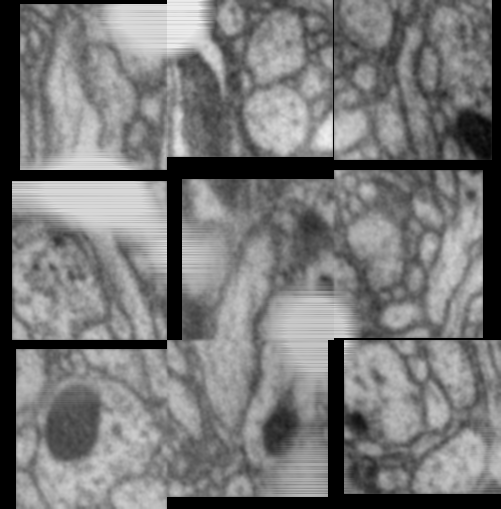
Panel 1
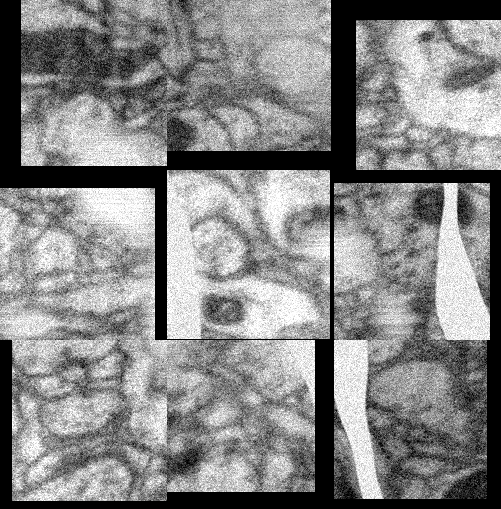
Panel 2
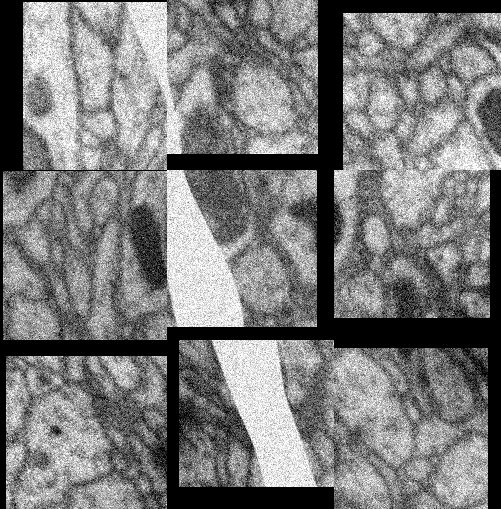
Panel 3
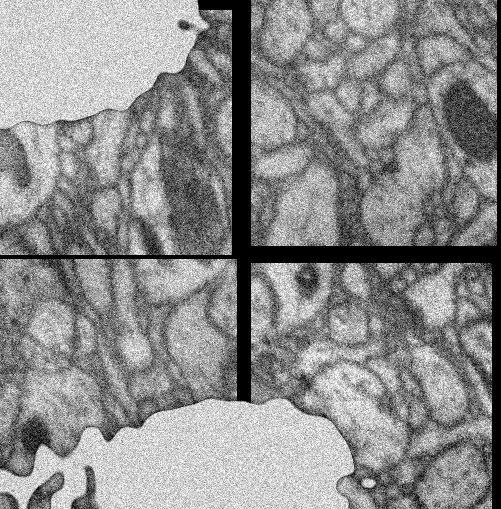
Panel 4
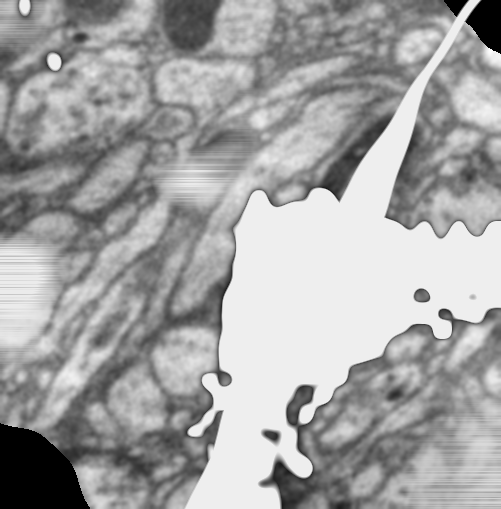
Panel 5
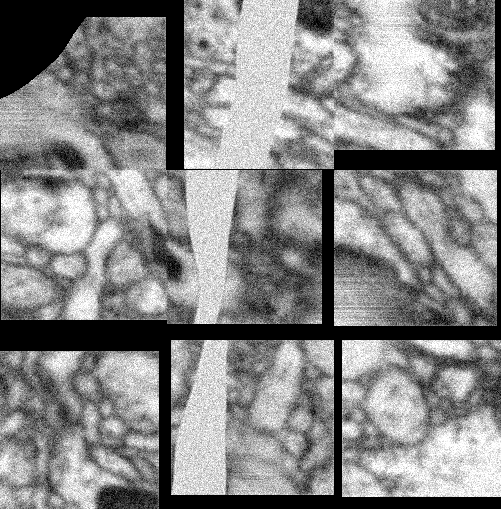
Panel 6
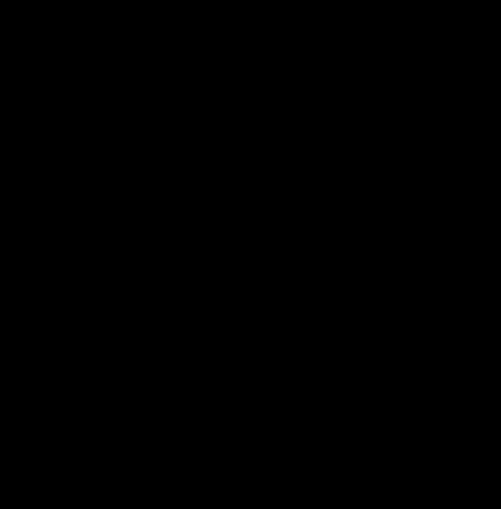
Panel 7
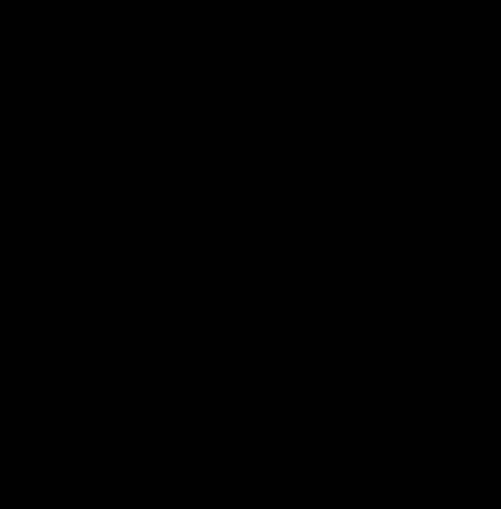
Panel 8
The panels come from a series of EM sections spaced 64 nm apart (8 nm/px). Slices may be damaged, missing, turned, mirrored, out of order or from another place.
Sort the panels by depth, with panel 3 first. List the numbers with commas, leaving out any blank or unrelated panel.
3, 4, 2, 6, 1, 5

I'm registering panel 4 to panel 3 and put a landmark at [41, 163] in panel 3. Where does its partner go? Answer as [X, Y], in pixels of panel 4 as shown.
[18, 165]

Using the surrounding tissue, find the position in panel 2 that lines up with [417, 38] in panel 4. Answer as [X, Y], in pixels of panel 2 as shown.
[256, 105]

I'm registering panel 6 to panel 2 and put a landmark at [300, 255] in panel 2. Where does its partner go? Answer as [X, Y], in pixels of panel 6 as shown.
[274, 258]

